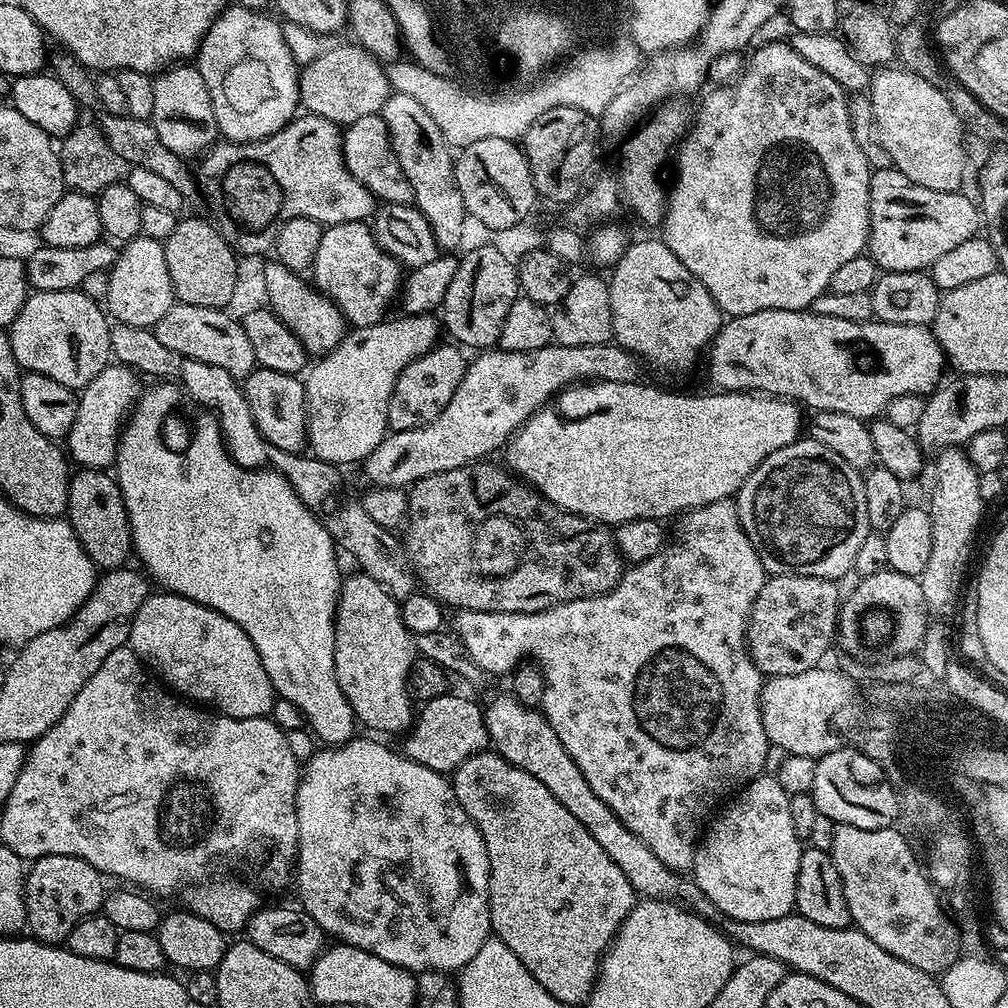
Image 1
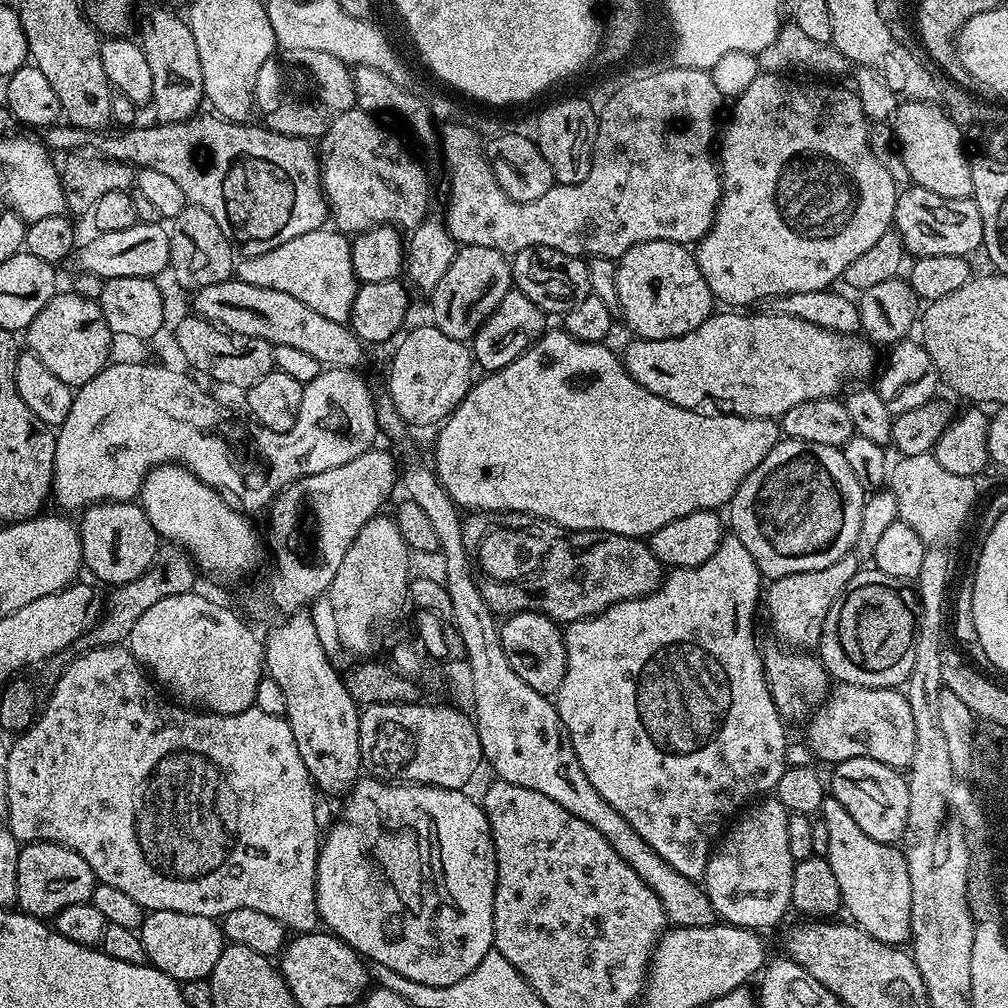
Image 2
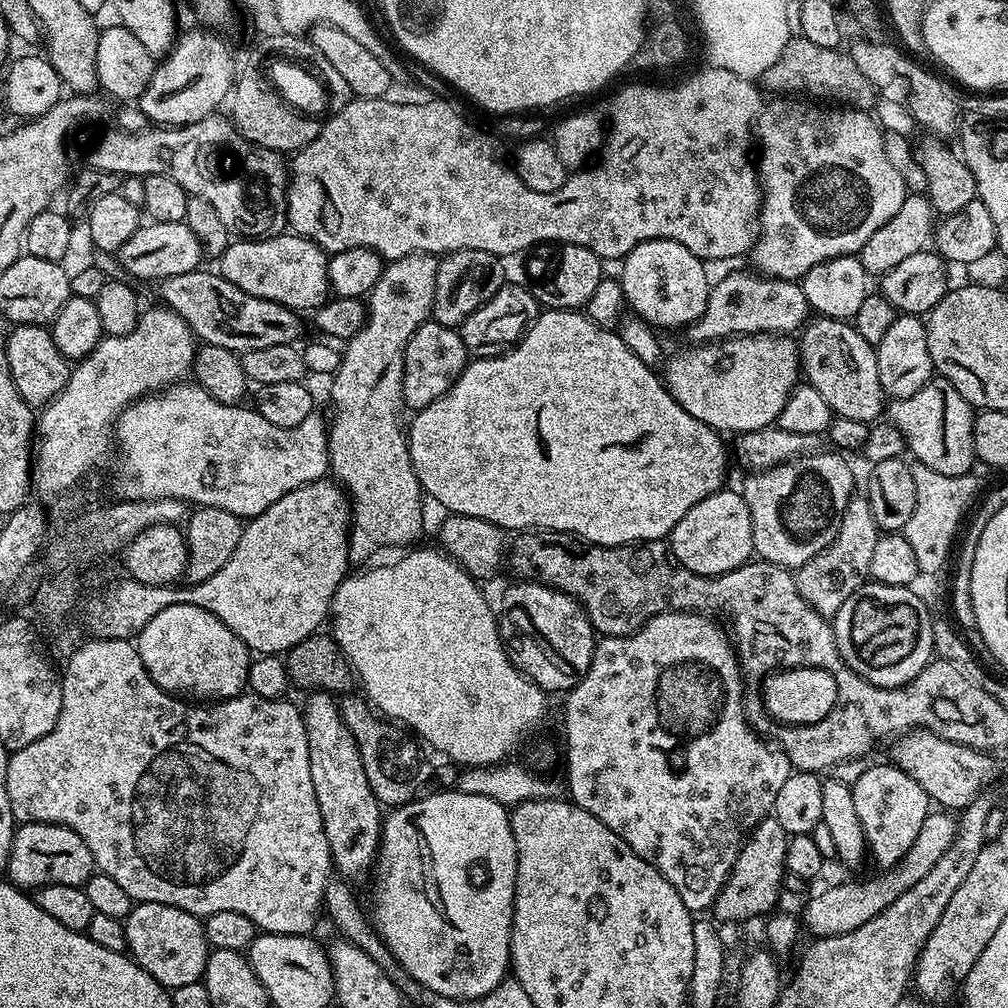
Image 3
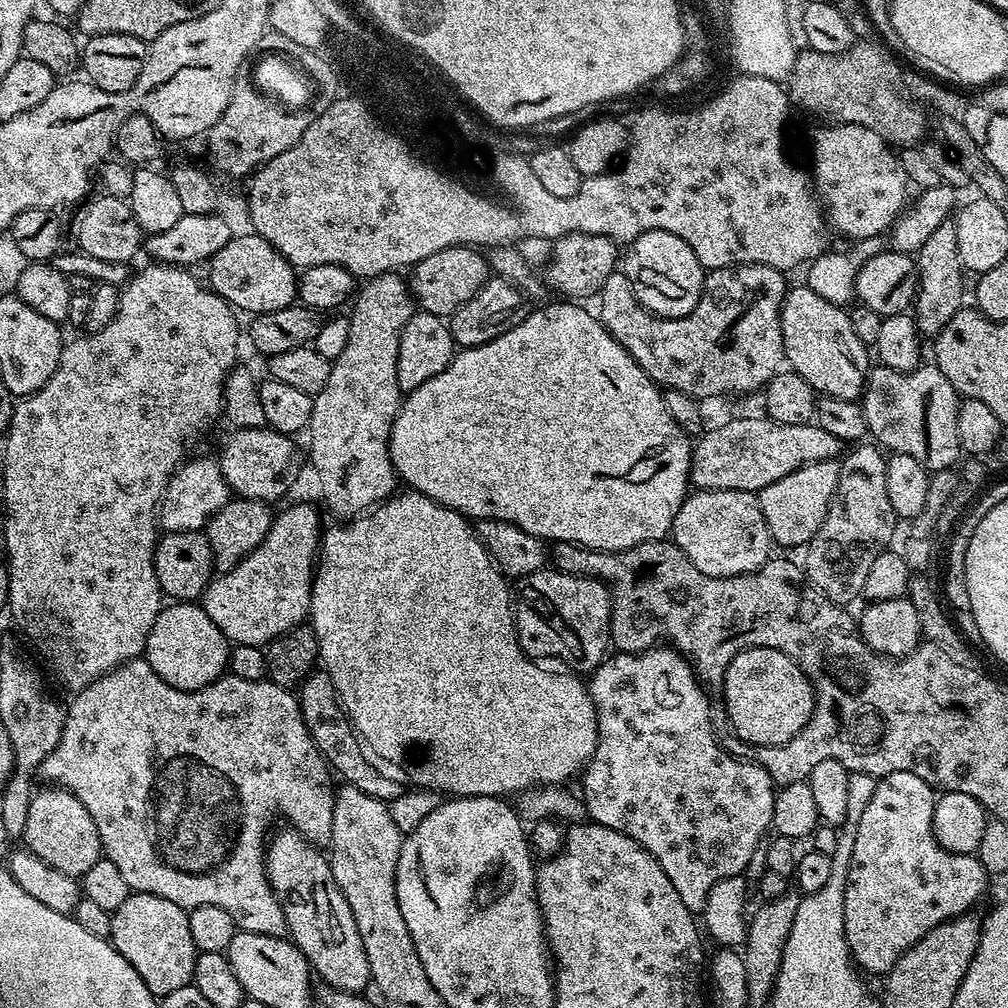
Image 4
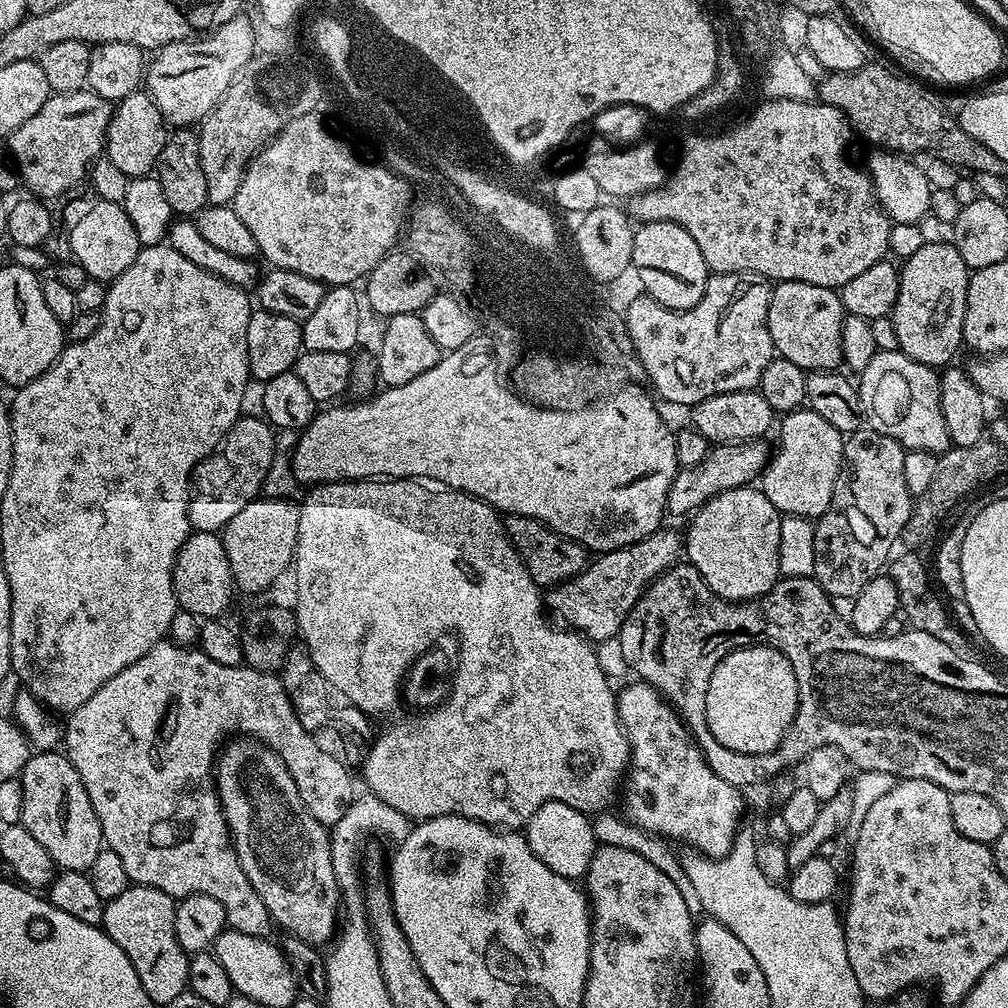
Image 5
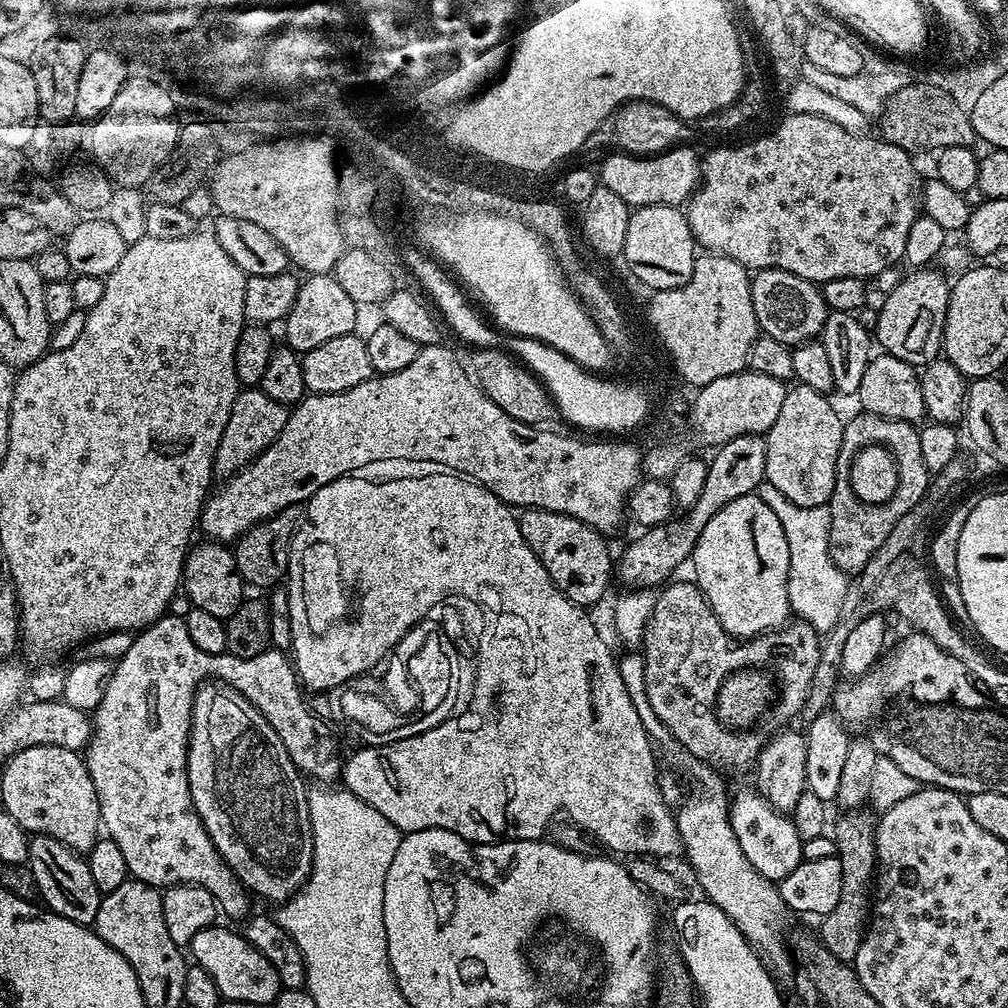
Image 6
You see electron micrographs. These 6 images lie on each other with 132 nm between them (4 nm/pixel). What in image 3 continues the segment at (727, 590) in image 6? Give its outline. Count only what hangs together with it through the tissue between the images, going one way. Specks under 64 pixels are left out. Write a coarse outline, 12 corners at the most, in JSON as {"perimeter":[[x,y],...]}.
{"perimeter":[[721,490],[670,534],[694,574],[721,576],[754,556],[750,506]]}

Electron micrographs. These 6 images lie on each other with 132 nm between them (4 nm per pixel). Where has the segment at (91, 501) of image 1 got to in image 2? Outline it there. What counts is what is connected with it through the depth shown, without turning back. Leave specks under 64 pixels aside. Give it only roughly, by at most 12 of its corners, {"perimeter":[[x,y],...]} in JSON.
{"perimeter":[[103,500],[78,520],[84,563],[134,582],[162,537],[139,503]]}

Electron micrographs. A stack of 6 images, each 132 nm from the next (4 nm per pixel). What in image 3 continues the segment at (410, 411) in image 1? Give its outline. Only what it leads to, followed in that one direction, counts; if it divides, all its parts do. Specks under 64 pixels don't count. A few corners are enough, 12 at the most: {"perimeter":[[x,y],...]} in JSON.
{"perimeter":[[429,318],[410,338],[402,394],[412,410],[449,392],[470,353]]}

